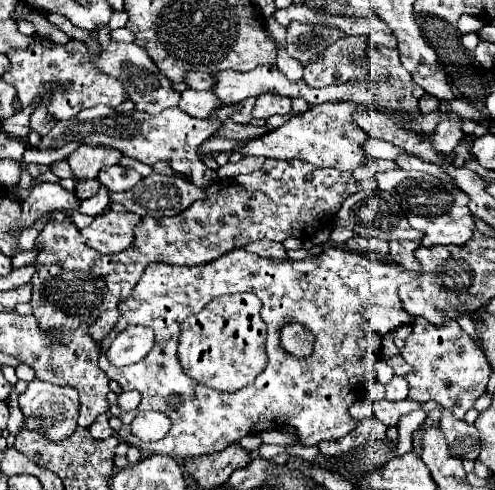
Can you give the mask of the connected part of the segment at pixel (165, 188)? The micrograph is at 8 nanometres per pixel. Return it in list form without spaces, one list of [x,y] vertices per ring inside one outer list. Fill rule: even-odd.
[[[148,175],[144,177],[136,187],[132,187],[130,191],[122,191],[122,193],[108,193],[112,203],[122,203],[128,211],[140,215],[140,217],[172,217],[178,215],[180,211],[184,211],[186,207],[190,207],[196,199],[204,199],[204,191],[200,187],[194,187],[194,183],[190,183],[188,179],[180,179],[180,177],[164,177],[164,175]]]

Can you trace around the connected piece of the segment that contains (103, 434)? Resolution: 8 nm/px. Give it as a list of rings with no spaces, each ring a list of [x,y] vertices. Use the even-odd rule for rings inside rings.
[[[100,415],[90,427],[88,427],[92,439],[108,439],[110,435],[114,435],[114,431],[110,429],[108,425],[108,417],[106,415]]]

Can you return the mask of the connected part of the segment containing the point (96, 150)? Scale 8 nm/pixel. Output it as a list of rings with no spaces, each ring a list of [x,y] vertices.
[[[80,145],[72,155],[68,155],[66,163],[70,165],[74,179],[96,179],[100,167],[106,165],[116,165],[120,161],[122,153],[116,149],[106,149],[106,147],[88,147]]]

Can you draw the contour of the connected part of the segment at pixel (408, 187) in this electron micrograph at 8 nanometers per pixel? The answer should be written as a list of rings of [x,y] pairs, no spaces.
[[[390,169],[378,173],[376,179],[380,189],[388,191],[398,201],[398,205],[402,205],[410,225],[426,233],[422,245],[464,245],[476,231],[472,211],[468,209],[470,199],[456,187],[456,183],[436,179],[422,171],[404,171],[404,169]]]

